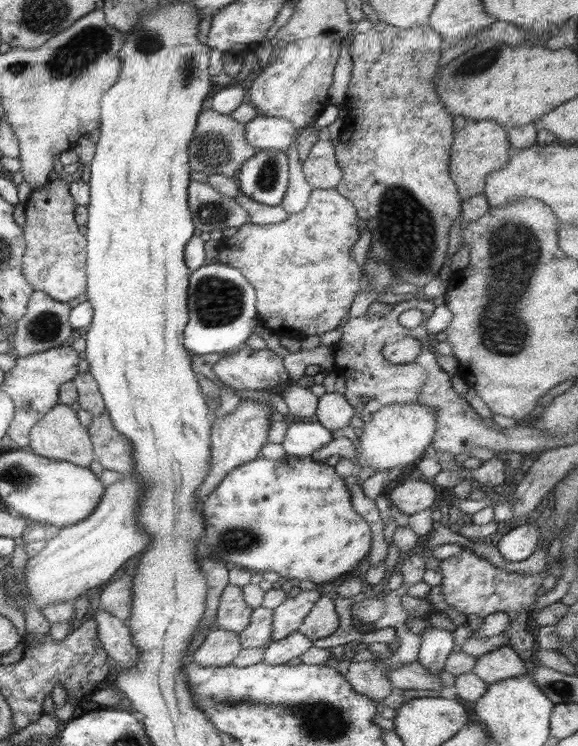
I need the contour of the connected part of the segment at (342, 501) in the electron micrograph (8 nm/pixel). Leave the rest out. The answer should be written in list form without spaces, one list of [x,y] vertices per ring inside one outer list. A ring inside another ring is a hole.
[[[285,455],[278,460],[265,459],[263,456],[258,456],[255,460],[236,466],[201,500],[201,506],[205,522],[205,532],[202,535],[201,542],[206,544],[209,550],[211,550],[210,558],[222,561],[229,567],[247,568],[247,570],[255,573],[276,572],[279,576],[283,576],[286,579],[297,578],[299,581],[307,580],[307,582],[312,582],[315,585],[327,584],[327,582],[333,582],[337,578],[346,578],[347,573],[351,572],[365,558],[365,554],[371,548],[369,525],[351,507],[351,495],[349,495],[349,489],[347,489],[345,481],[335,473],[332,466],[328,466],[324,462],[314,461],[310,456],[301,458]]]

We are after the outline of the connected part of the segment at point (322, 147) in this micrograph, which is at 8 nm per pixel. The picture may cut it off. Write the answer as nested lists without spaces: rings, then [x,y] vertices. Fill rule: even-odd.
[[[325,129],[318,132],[318,141],[302,164],[305,183],[311,189],[335,189],[341,181],[341,170],[334,158],[334,148]]]

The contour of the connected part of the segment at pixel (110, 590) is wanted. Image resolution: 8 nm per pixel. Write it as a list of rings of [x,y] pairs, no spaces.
[[[123,573],[121,578],[108,583],[99,594],[99,608],[111,617],[117,618],[125,626],[131,615],[131,576]]]

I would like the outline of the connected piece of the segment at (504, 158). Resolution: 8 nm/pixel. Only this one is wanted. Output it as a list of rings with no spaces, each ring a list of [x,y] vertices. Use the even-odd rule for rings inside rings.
[[[493,120],[475,121],[457,130],[450,147],[448,172],[456,187],[458,198],[463,202],[482,194],[484,178],[491,172],[502,170],[508,163],[511,153],[505,130]]]

